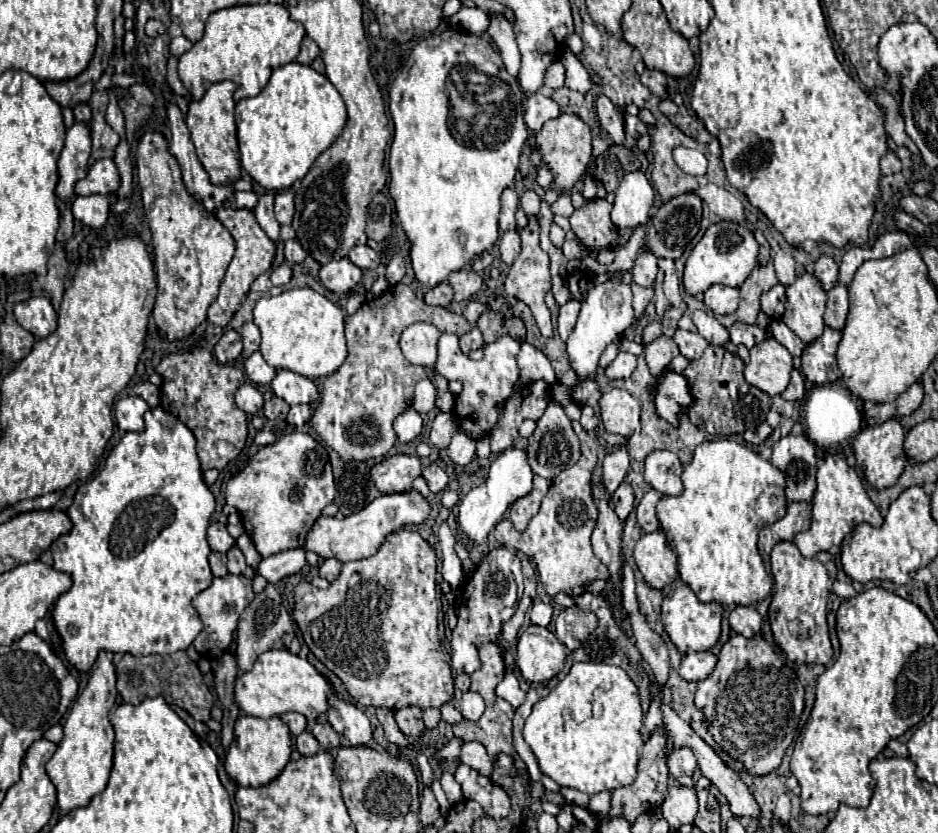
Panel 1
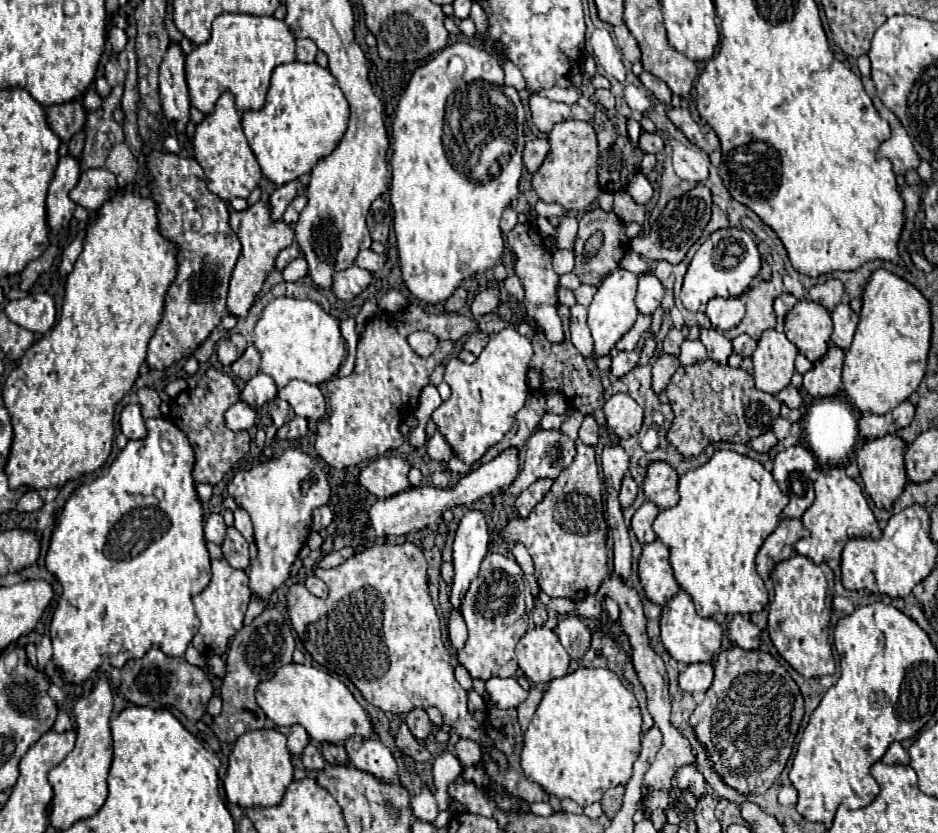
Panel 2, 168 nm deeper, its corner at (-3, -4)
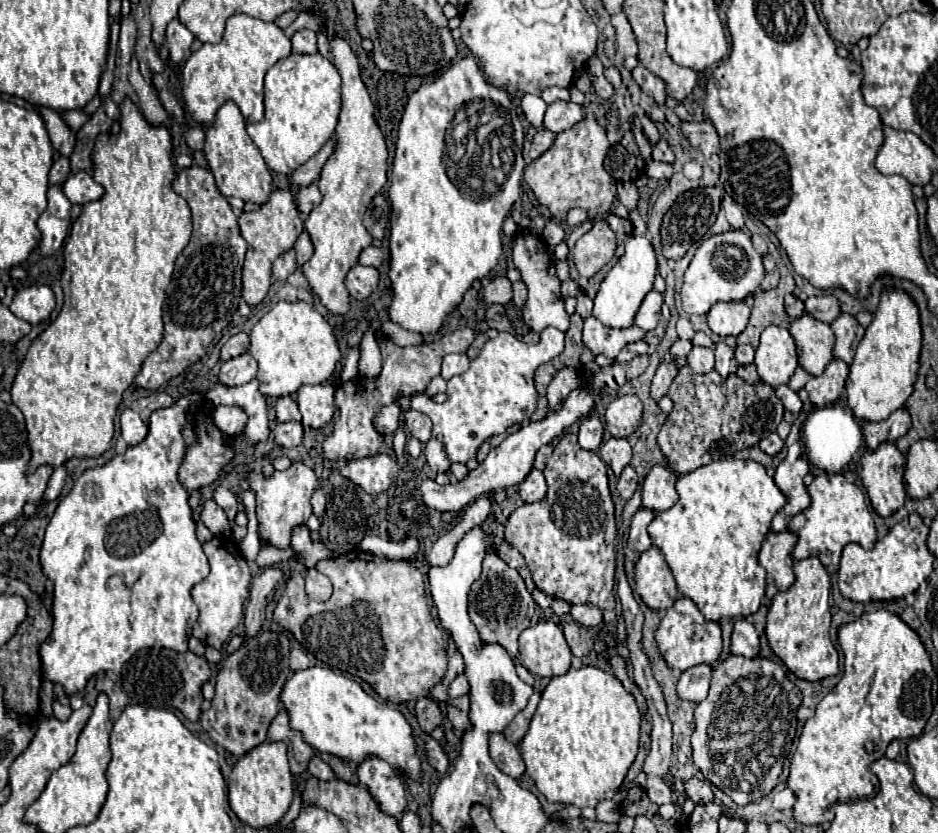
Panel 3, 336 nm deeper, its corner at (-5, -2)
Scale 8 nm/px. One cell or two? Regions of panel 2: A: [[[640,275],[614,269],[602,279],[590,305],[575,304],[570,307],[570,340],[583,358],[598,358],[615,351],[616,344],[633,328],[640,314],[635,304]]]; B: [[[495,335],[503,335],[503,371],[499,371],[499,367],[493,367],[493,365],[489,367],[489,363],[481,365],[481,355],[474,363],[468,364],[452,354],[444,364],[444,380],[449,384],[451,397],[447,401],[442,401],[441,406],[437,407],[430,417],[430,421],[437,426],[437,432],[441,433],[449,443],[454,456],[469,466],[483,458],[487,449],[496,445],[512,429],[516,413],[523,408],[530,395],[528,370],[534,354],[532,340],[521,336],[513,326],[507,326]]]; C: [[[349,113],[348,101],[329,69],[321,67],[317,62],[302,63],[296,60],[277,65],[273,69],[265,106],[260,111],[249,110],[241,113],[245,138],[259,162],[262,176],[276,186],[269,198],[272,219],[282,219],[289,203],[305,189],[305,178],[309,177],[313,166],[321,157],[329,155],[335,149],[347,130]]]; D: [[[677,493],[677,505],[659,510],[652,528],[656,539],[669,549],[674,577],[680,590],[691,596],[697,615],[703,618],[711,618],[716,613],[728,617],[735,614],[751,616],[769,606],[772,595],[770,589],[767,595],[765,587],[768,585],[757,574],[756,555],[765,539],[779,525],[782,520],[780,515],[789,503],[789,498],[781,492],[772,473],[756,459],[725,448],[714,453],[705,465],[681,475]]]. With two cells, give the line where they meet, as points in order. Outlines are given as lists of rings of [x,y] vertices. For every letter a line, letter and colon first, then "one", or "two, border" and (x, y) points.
A: two, border (588, 307), (586, 322), (593, 342), (593, 355), (595, 357)
B: one
C: two, border (304, 179), (298, 177), (276, 186)
D: one

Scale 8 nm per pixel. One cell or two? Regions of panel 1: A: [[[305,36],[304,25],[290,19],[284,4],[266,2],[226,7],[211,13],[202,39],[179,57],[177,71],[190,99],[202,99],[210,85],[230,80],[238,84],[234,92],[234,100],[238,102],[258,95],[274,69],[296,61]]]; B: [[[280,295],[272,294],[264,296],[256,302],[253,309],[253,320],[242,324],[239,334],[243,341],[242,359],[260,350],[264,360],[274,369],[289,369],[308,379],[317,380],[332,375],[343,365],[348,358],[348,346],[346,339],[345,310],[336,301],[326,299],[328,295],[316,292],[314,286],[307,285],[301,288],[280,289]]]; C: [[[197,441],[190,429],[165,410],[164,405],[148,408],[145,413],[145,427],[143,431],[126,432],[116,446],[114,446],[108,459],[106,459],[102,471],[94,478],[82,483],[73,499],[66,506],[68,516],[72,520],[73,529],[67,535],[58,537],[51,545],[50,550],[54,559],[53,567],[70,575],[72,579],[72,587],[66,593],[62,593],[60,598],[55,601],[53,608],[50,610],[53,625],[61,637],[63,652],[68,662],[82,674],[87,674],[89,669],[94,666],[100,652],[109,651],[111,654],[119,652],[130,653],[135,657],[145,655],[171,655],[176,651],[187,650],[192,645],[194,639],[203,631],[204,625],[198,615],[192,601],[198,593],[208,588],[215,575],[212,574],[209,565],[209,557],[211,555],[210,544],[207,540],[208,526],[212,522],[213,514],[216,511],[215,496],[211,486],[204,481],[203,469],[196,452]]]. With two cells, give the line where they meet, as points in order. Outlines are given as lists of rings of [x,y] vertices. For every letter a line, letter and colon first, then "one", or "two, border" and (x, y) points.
A: one
B: two, border (253, 320), (259, 329), (259, 349)
C: one

